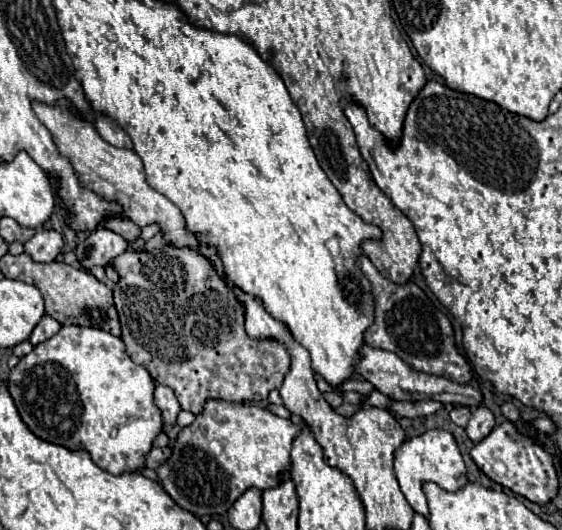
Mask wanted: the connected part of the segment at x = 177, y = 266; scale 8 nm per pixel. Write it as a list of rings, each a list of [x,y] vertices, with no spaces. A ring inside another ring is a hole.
[[[172,247],[146,251],[126,251],[110,261],[120,275],[114,287],[114,303],[122,323],[122,341],[134,363],[146,367],[156,383],[172,387],[184,411],[198,415],[208,399],[258,403],[268,399],[272,389],[280,389],[290,367],[290,353],[276,341],[256,341],[244,331],[244,307],[214,273],[210,261],[196,249]]]

